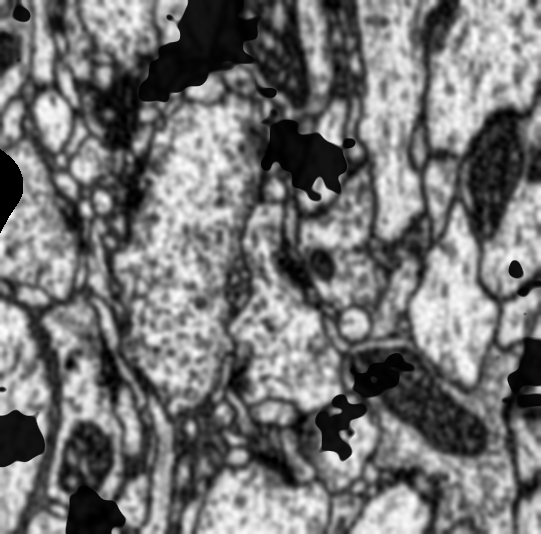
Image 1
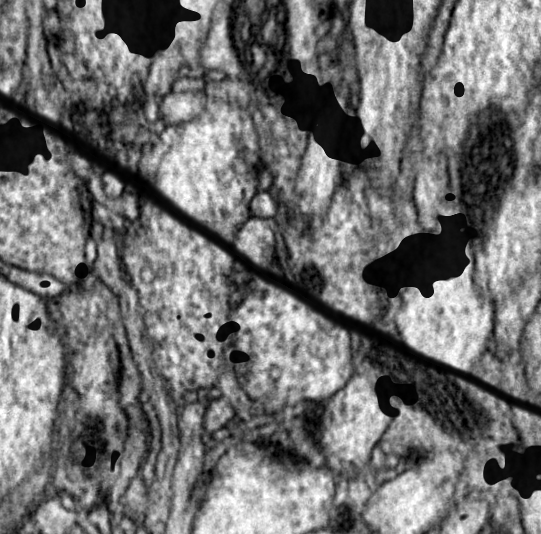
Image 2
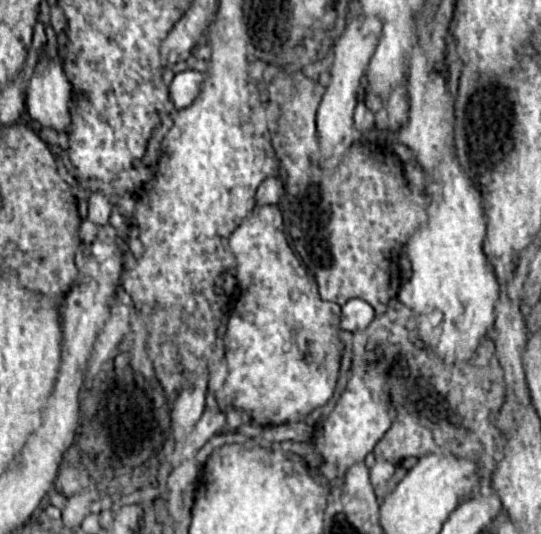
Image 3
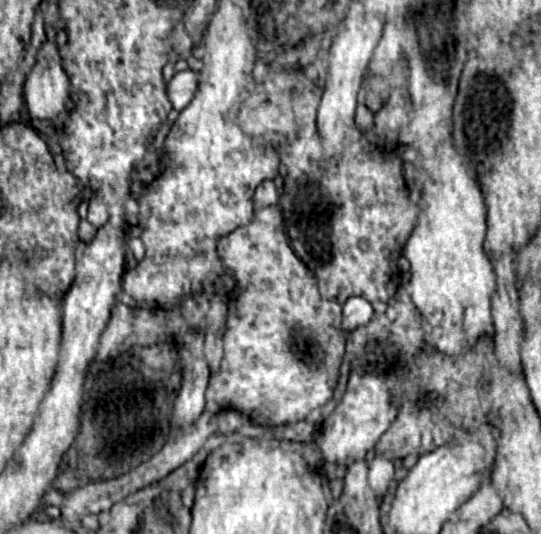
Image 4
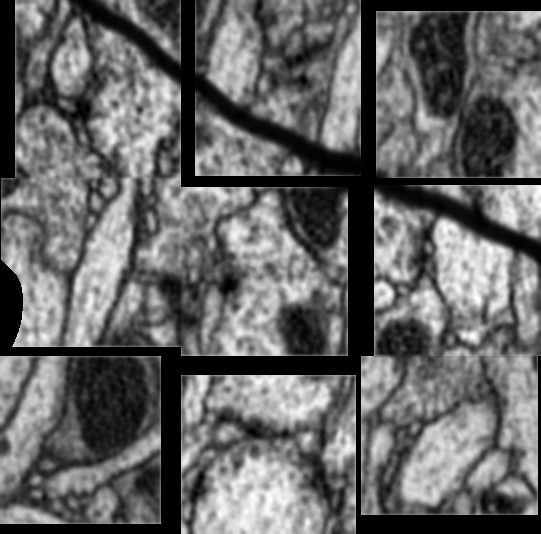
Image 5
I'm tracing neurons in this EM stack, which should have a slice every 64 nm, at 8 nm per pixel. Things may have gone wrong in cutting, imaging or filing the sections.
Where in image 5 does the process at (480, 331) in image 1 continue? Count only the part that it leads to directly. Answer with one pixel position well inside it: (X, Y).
(474, 254)

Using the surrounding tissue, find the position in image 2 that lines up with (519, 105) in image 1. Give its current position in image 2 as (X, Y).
(513, 116)

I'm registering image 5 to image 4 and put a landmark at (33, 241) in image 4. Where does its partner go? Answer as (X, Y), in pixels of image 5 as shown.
(42, 217)

